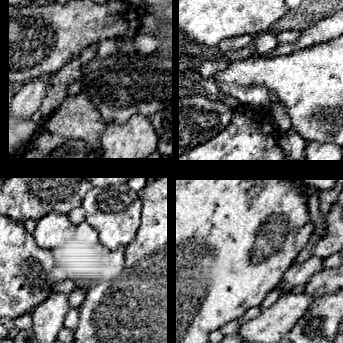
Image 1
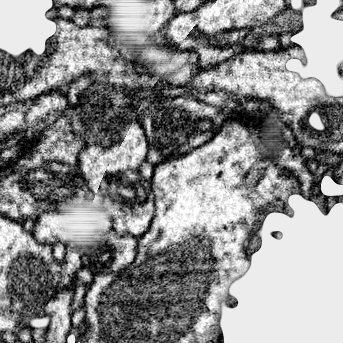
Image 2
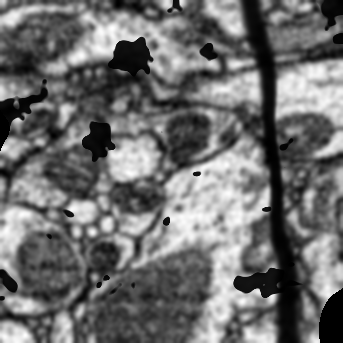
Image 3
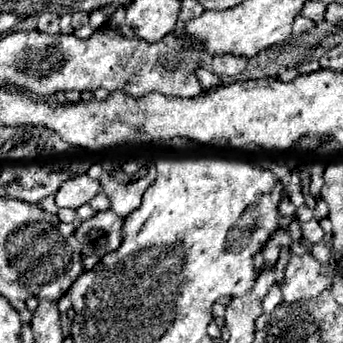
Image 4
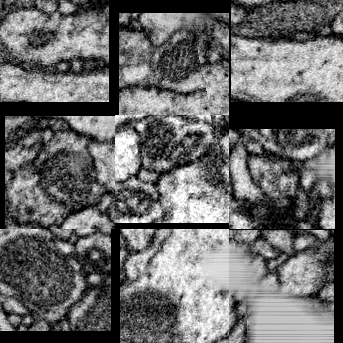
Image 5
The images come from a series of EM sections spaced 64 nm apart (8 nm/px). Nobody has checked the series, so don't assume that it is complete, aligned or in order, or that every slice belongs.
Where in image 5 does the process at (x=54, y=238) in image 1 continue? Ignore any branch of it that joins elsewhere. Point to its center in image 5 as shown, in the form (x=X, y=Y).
(x=93, y=222)

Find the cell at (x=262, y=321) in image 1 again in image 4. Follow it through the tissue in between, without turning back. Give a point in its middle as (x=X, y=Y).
(x=303, y=277)

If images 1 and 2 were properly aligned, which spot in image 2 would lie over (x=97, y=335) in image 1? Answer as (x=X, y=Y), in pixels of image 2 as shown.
(x=107, y=323)

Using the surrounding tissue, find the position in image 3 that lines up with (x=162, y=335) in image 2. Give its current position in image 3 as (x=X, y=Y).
(x=163, y=338)

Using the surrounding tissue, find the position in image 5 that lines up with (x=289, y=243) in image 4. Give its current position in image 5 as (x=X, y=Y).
(x=280, y=252)

